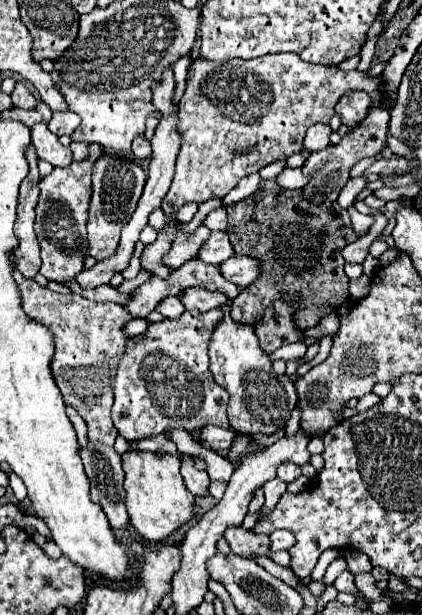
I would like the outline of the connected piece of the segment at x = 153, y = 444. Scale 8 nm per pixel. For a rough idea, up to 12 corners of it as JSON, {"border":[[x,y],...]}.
{"border":[[164,436],[132,442],[140,450],[178,454],[178,448]]}

